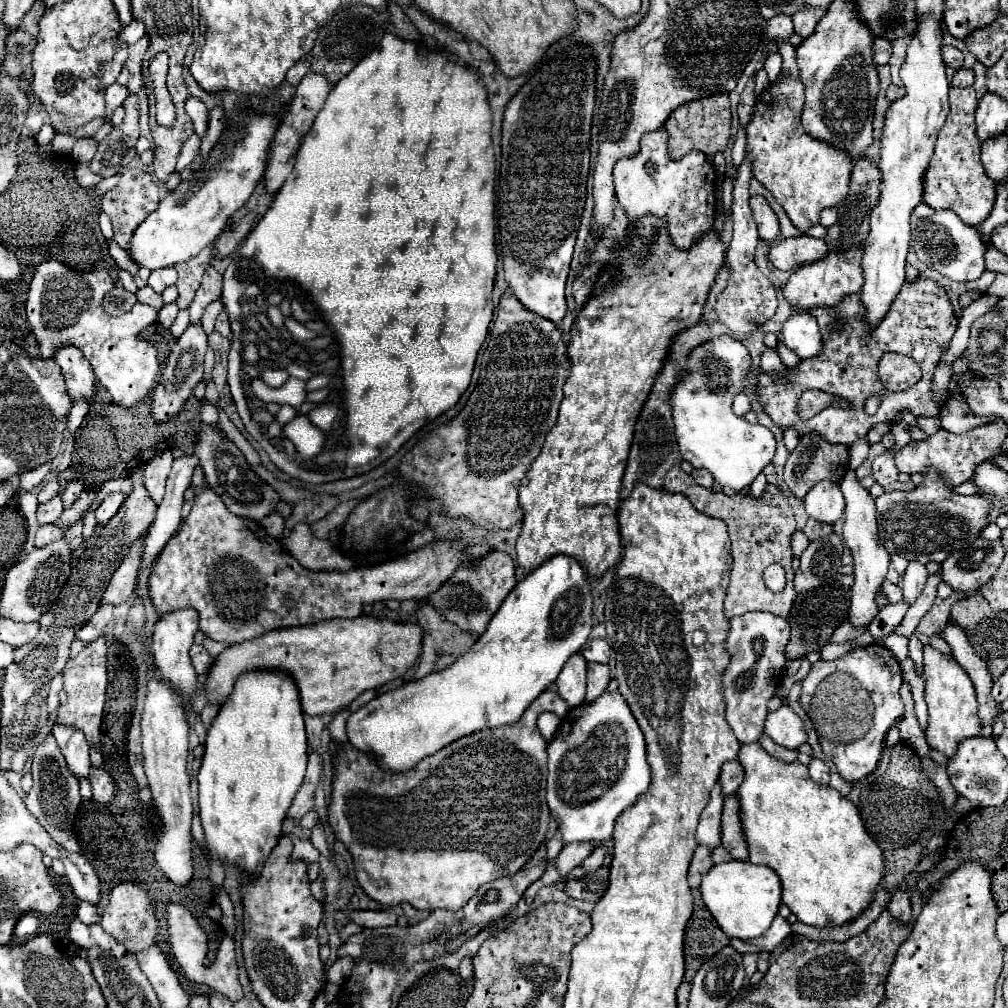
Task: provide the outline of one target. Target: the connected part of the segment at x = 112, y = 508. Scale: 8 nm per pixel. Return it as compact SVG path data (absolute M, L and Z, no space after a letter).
M123 492L107 494L107 496L103 498L103 502L99 504L99 508L95 510L95 514L97 514L97 522L105 526L105 524L119 512L119 508L121 508L121 504L123 504L125 500L127 500L127 494L123 494Z

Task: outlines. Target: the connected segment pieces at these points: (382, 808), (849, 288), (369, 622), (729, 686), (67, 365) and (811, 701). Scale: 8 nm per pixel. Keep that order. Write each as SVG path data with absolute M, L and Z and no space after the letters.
M543 692L535 698L535 702L525 710L525 714L519 718L519 722L511 724L511 726L499 726L493 730L479 730L473 732L471 736L463 736L459 740L455 740L453 744L441 748L439 752L427 756L427 760L421 760L415 768L407 770L407 772L393 772L393 770L383 770L375 758L371 758L369 754L357 750L357 748L349 748L349 744L339 746L335 740L329 742L329 752L331 756L335 756L335 768L333 768L333 780L331 780L331 802L329 802L329 824L335 832L335 836L347 846L347 850L353 856L355 862L355 874L357 880L361 884L361 888L379 904L383 906L397 906L403 902L409 902L413 908L417 910L437 910L437 908L445 908L445 910L459 910L463 908L479 890L479 886L511 876L515 874L539 848L539 844L545 840L547 828L549 828L549 806L545 800L545 788L547 788L547 742L543 740L543 736L537 730L537 716L541 712L553 712L559 718L563 719L569 711L567 702L557 694L557 692Z
M859 158L853 166L851 182L849 182L849 194L847 198L837 206L839 210L839 220L835 226L827 228L825 234L825 244L827 244L827 256L823 260L803 264L789 282L783 288L785 298L797 306L799 310L809 310L815 306L835 306L841 298L861 290L863 286L863 268L861 268L861 256L863 256L863 246L869 236L869 214L873 206L879 202L879 184L881 184L881 168L877 166L875 160L869 158Z
M373 616L279 628L255 640L225 648L215 658L207 676L207 700L219 704L225 702L233 690L235 678L247 670L277 668L289 672L297 682L305 714L333 714L349 706L365 690L375 690L387 682L403 678L403 674L417 662L423 638L425 630L419 624L401 624Z
M751 612L731 620L731 632L727 638L727 650L731 652L731 664L723 674L727 722L741 744L757 742L767 718L767 702L775 694L785 672L785 646L789 642L789 622L785 618Z
M67 346L67 350L59 350L59 354L55 354L53 360L63 370L71 402L85 400L87 404L93 404L95 374L91 366L87 366L87 360L83 358L83 354L79 354L79 350L75 350L73 346Z
M871 644L867 648L855 648L853 652L833 662L819 660L817 664L813 664L809 676L801 682L803 690L801 690L799 702L815 724L823 752L833 760L839 774L847 782L857 782L877 768L883 752L885 736L889 728L903 716L903 702L899 698L901 682L903 682L903 676L901 676L899 662L893 658L893 654L889 654L889 650L885 650L879 644Z

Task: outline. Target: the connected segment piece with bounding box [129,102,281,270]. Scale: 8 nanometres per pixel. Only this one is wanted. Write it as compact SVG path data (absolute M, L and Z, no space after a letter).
M237 102L211 154L201 162L195 174L191 174L189 180L181 180L181 184L161 200L159 208L135 230L129 250L131 258L143 268L157 270L185 262L209 246L223 232L233 212L249 200L255 186L261 182L269 158L267 150L271 150L279 122L281 118L275 114L261 114L251 108L251 104Z

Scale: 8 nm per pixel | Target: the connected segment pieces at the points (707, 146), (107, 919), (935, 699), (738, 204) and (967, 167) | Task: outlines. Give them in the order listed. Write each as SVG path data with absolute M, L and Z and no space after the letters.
M715 94L707 98L699 98L693 102L685 102L677 106L671 116L665 120L665 130L669 132L669 144L667 152L673 160L683 158L691 150L701 150L707 156L713 156L717 152L723 152L727 148L727 142L731 138L731 108L729 108L729 96Z
M123 882L109 894L109 908L103 912L101 928L113 936L117 942L121 942L129 952L137 953L147 948L151 942L157 942L157 918L151 906L151 898L147 890L137 882Z
M925 646L925 702L929 706L927 742L931 748L949 756L955 754L957 742L979 736L979 714L973 682L951 656L941 654L931 646Z
M747 152L745 160L737 168L737 180L735 180L735 190L733 190L733 206L731 206L733 240L729 244L727 264L725 264L731 270L731 280L729 280L729 286L723 290L723 294L717 300L717 316L721 318L723 324L727 324L737 334L751 334L763 322L767 322L777 310L775 288L773 288L771 280L765 278L753 262L759 234L757 234L757 224L755 224L755 220L751 216L751 208L749 208L749 180L753 178L751 164L753 164L753 156Z
M951 88L949 92L951 110L945 126L939 130L935 152L925 174L925 194L923 202L935 210L953 210L965 224L981 224L993 210L995 204L995 182L987 176L979 154L981 140L975 134L975 88Z

